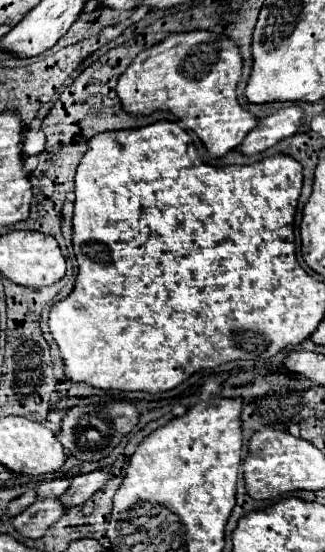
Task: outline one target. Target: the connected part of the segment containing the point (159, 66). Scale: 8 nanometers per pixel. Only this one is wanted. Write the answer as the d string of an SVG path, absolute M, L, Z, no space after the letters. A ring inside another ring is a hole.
M209 31L177 33L133 59L117 83L117 95L125 113L135 117L171 111L177 121L197 133L207 155L219 159L237 149L257 121L237 103L235 89L241 79L241 67L241 53L231 39Z

